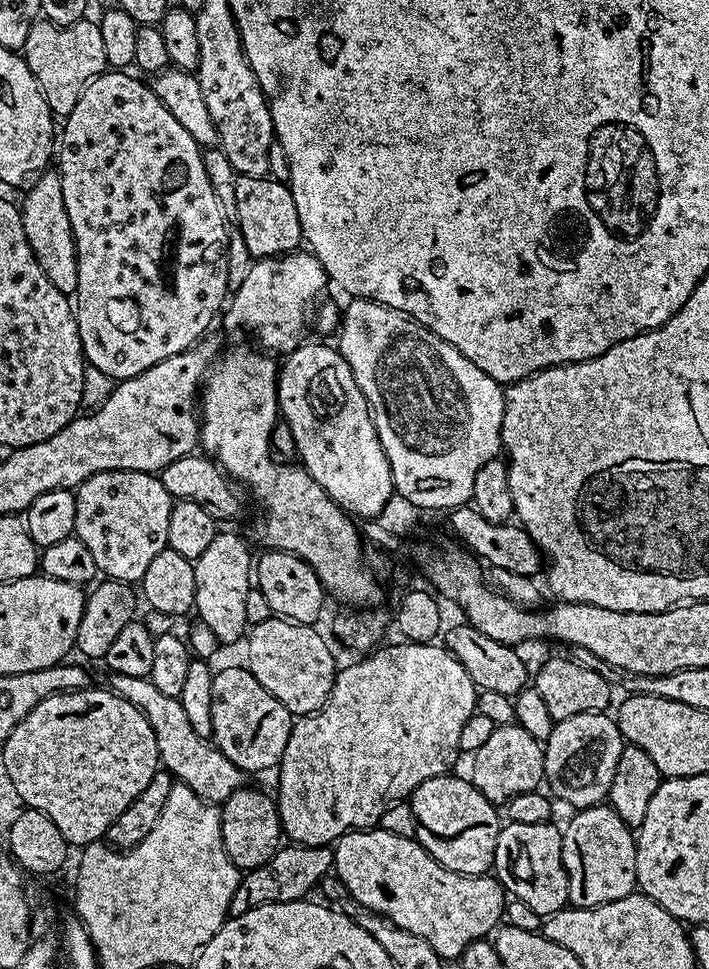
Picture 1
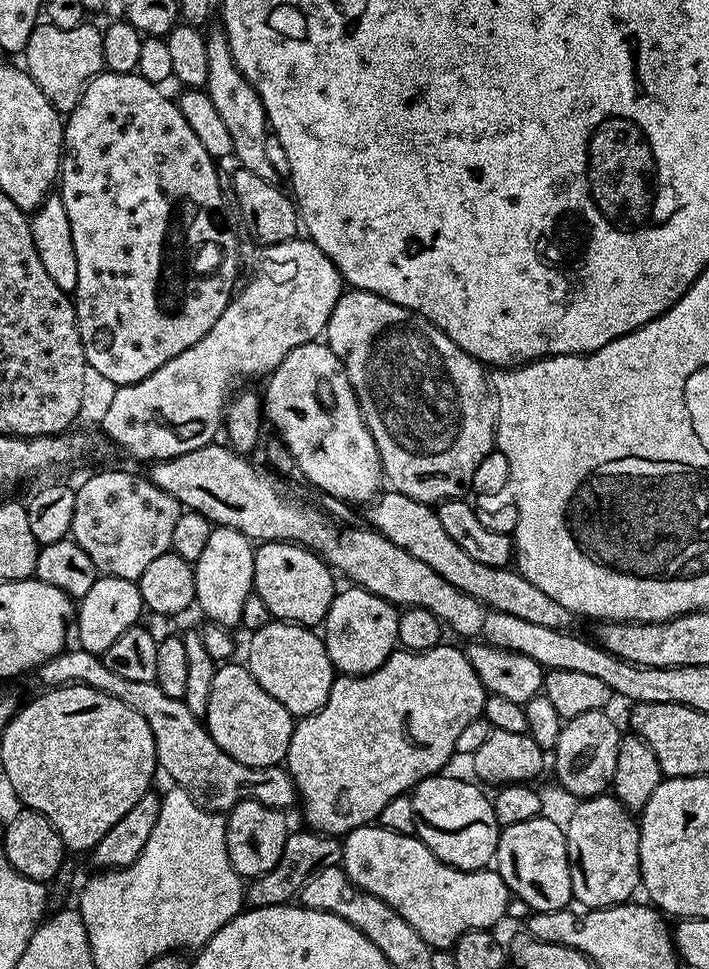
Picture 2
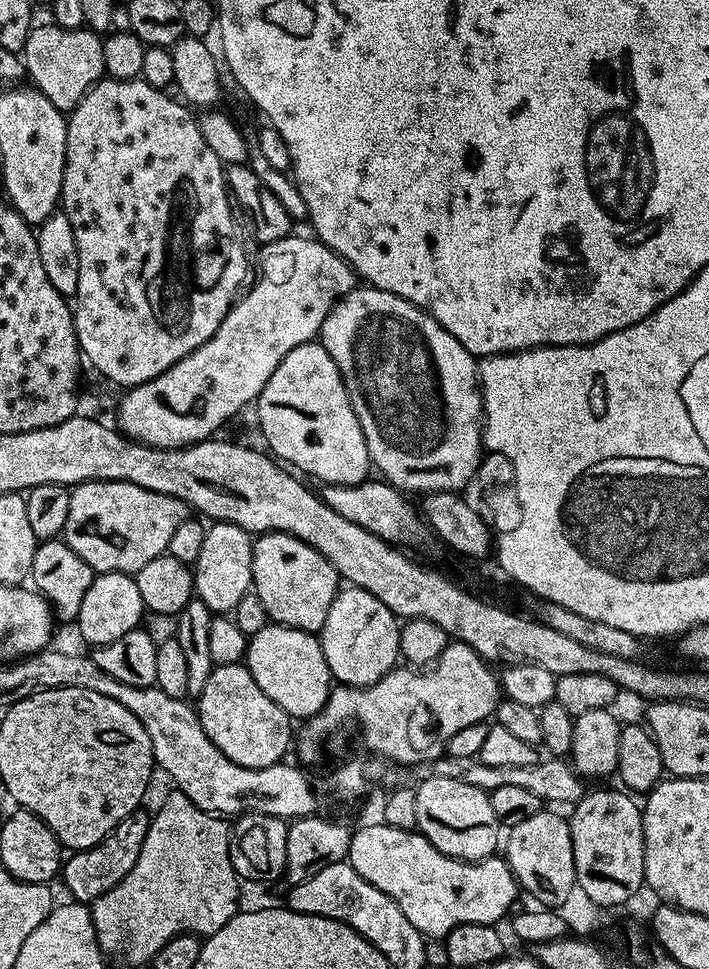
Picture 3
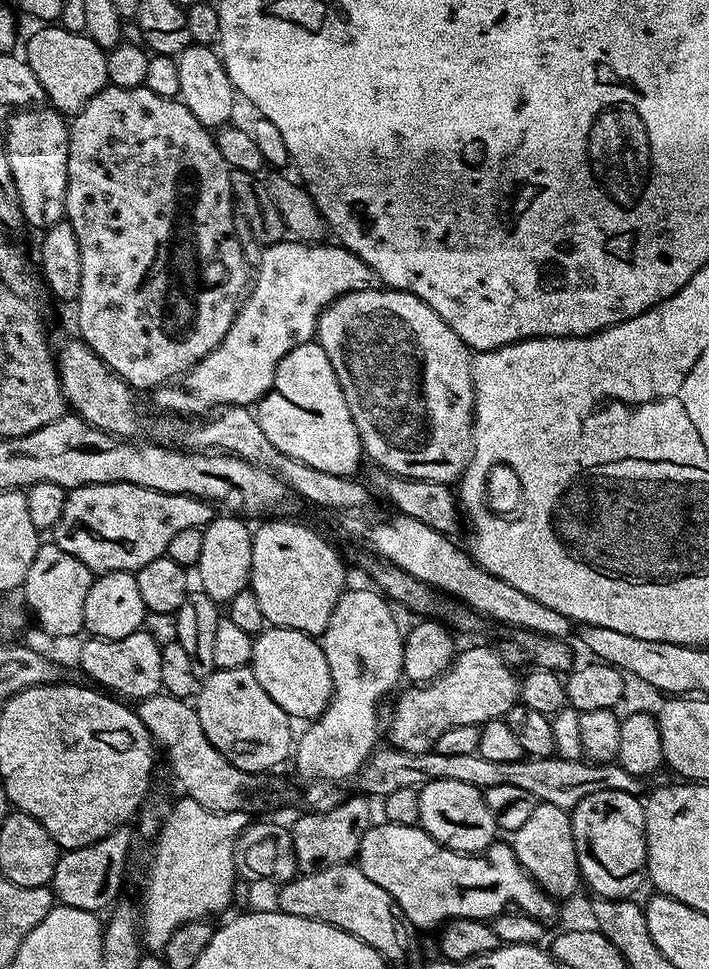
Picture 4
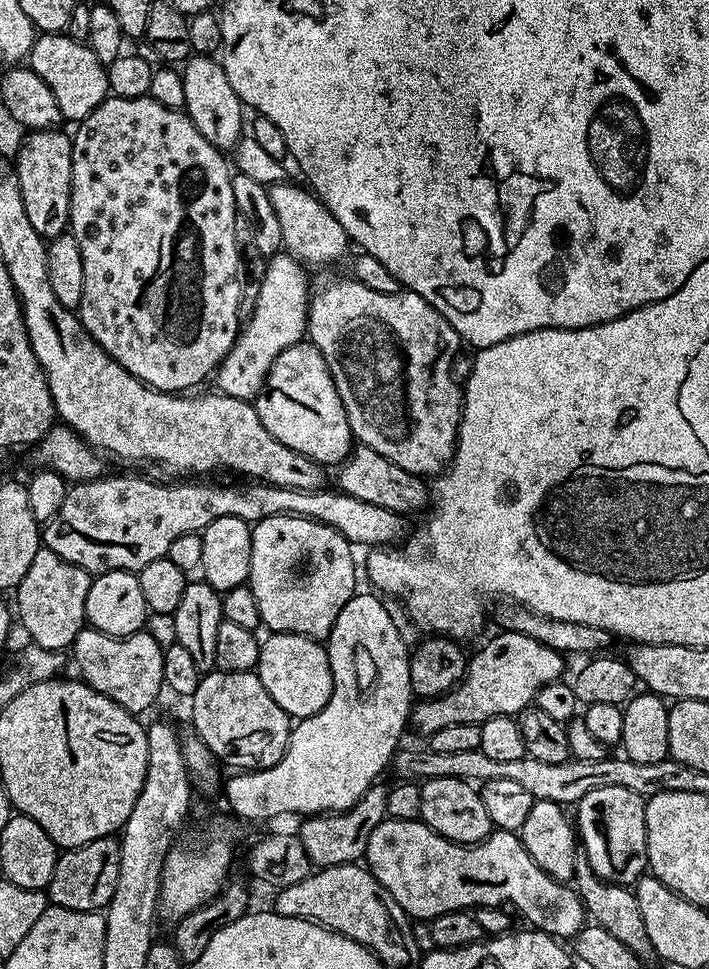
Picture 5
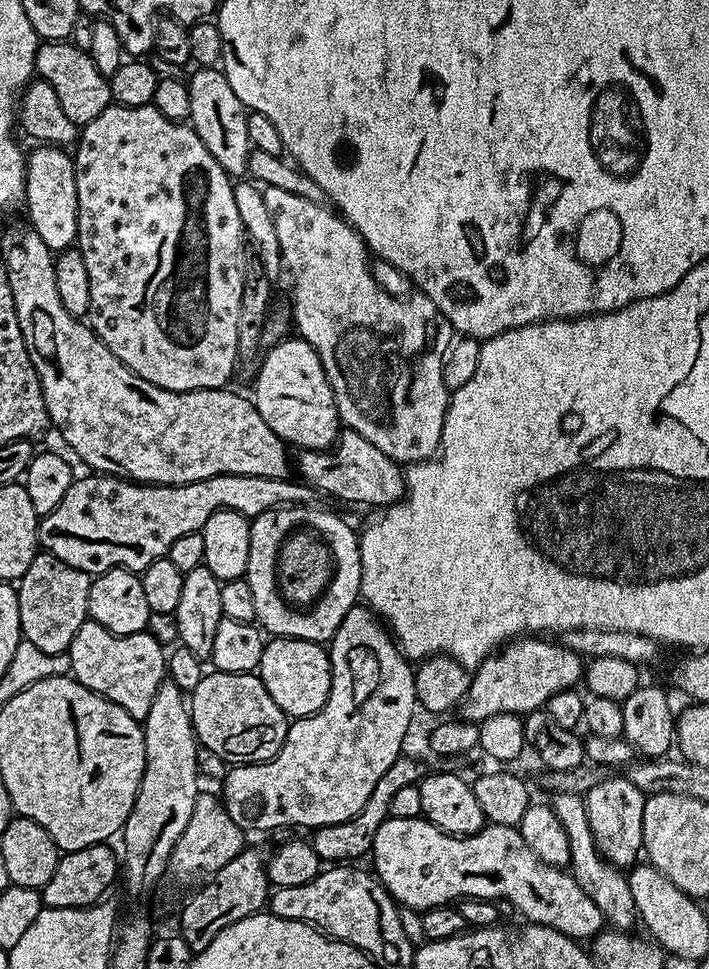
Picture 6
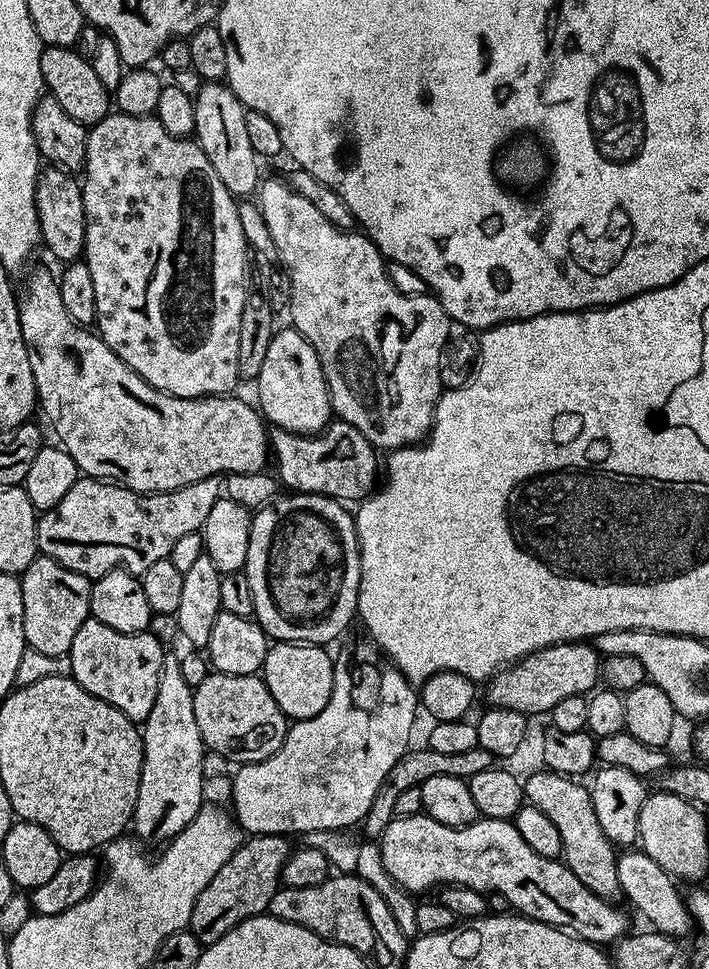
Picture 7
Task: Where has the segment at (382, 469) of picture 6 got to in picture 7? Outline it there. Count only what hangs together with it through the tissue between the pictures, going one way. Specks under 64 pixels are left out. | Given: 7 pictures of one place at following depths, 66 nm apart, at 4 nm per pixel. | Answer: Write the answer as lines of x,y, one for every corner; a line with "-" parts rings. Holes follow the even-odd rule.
339,418
333,419
323,432
311,436
278,427
270,432
270,456
274,464
276,460
274,472
279,483
288,487
285,489
333,496
341,502
360,502
372,495
377,487
376,455
374,445
357,428

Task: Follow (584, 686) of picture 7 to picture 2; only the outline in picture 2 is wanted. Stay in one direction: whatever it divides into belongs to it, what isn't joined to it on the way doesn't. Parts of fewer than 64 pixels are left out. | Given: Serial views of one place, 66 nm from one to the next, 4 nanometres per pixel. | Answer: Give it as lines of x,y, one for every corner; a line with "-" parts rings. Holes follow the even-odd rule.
441,642
433,648
424,651
394,650
373,672
367,672
365,676
337,675
330,686
328,700
316,712
308,716
301,716
293,723
292,737
286,757
286,771
288,777
294,782
296,795
304,800
304,820
309,829
314,832
323,832
325,836
343,838
356,828
362,828
379,821
382,814
382,806
390,802
390,798
411,793
416,785
425,780
427,776
435,776
443,773
446,762
456,753
458,734
462,734
465,726
470,722
481,719
484,715
484,697
486,693
478,674
474,672
474,666
470,666
467,651
463,647
455,648
452,644

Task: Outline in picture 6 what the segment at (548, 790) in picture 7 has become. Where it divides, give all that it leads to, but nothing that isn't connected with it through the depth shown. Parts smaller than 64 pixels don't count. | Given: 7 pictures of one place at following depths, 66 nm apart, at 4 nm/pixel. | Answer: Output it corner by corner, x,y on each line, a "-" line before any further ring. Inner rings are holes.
558,792
551,797
550,803
554,814
558,814
558,822
562,822
562,830
566,830
566,838
570,838
568,868
572,877
578,882
578,886
582,886
582,891
594,901
594,906
602,910
605,921
613,929
635,929
638,917
630,882
621,869
616,868
600,853
600,847
594,842
594,830
590,830
590,818
586,818
584,796
578,792

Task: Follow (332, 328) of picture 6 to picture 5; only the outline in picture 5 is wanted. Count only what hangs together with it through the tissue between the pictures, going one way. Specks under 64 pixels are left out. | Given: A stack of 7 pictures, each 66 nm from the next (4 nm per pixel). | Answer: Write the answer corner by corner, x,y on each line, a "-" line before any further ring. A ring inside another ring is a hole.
281,182
268,188
270,206
274,206
274,214
278,216
278,222
282,228
283,245
287,253
310,268
334,263
350,246
342,224
307,187
299,188
296,184
288,183
-
355,278
348,280
338,280
322,290
316,291
309,297
308,304
308,331
307,339
326,358
326,366
334,378
334,386
338,390
338,398
342,398
342,406
346,410
346,418
352,427
353,437
359,443
370,446
370,450
378,450
382,458
390,458
402,470
412,472
416,476
425,478
435,477
437,474
445,471
448,465
452,463
452,455
456,452
456,435
460,429
460,409
462,407
462,388
452,377
452,355
456,352
456,347
461,347
462,341
460,335
452,329
450,322
438,314
428,302
420,295
407,290
401,290
394,295
379,294
376,290
370,290
364,283
358,282

